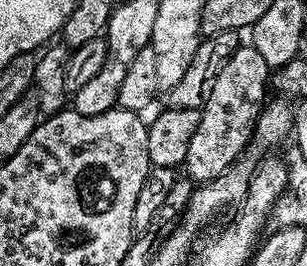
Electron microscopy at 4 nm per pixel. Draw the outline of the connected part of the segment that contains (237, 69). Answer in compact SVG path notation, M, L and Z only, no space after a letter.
M240 44L233 56L221 68L214 79L209 96L203 101L197 132L193 132L193 140L189 140L189 152L185 163L186 177L196 184L206 184L217 175L224 174L227 167L240 161L247 142L252 141L255 133L255 121L263 110L269 95L269 79L272 67L265 64L265 59L257 48L250 44Z

